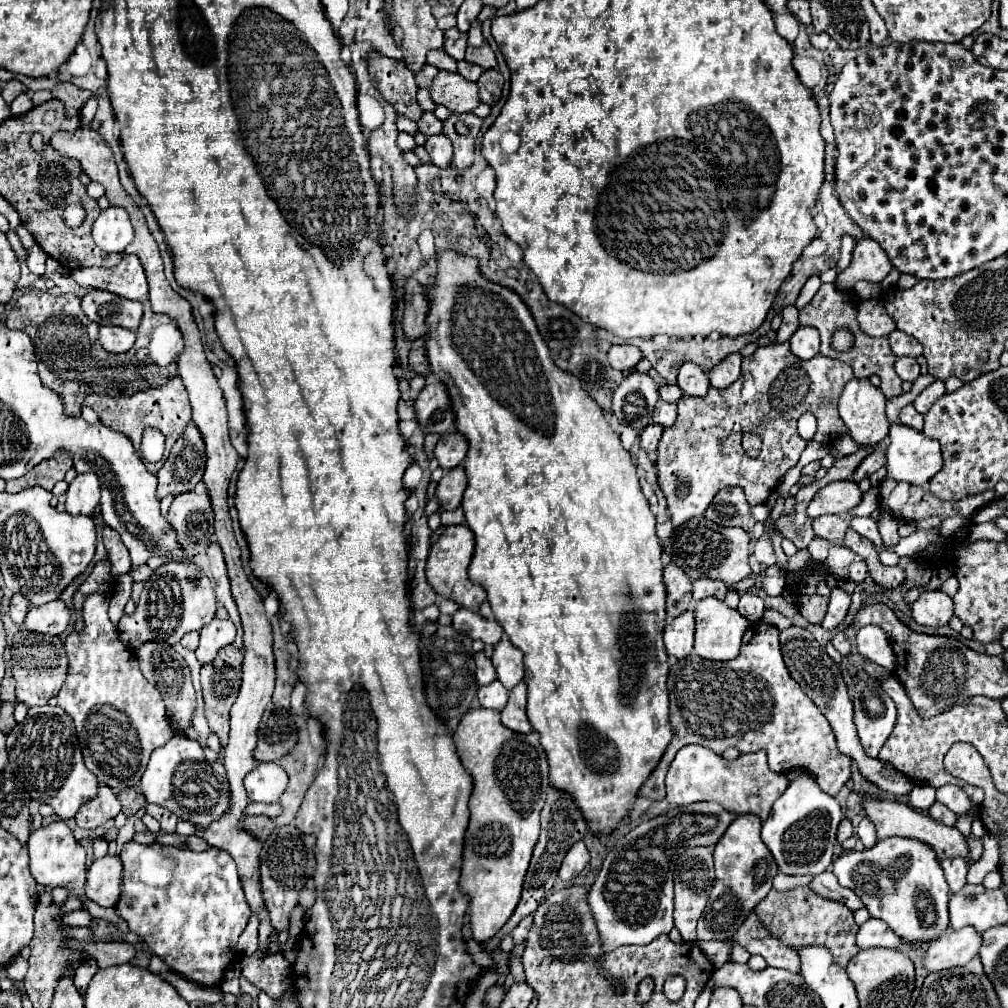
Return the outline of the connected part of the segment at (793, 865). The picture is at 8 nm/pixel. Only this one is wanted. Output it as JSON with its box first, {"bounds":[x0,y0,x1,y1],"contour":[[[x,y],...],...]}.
{"bounds":[762,775,842,875],"contour":[[[810,775],[796,777],[786,793],[776,799],[770,817],[762,823],[762,841],[776,861],[784,861],[786,875],[818,875],[832,865],[832,849],[836,845],[836,829],[842,821],[840,803],[822,793]]]}

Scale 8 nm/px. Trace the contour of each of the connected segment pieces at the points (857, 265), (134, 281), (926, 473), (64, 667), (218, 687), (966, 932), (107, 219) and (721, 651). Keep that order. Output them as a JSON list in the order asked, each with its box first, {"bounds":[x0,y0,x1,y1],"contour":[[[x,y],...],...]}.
[{"bounds":[836,237,892,291],"contour":[[[864,237],[856,243],[852,263],[846,271],[842,271],[836,277],[838,289],[852,291],[852,285],[858,281],[870,281],[870,283],[882,283],[882,279],[890,273],[892,263],[882,251],[882,247],[874,241]]]},{"bounds":[72,253,148,301],"contour":[[[126,253],[122,255],[122,261],[116,267],[76,269],[76,271],[72,271],[72,279],[80,287],[110,291],[114,295],[120,295],[120,297],[132,299],[132,301],[144,301],[148,297],[144,269],[142,269],[138,257],[126,255]]]},{"bounds":[886,423,944,485],"contour":[[[900,423],[890,427],[890,445],[886,449],[886,467],[888,467],[888,475],[896,481],[906,481],[912,485],[924,485],[928,483],[944,465],[942,459],[942,451],[940,451],[940,443],[926,437],[922,431],[904,427]]]},{"bounds":[12,631,68,707],"contour":[[[18,631],[12,639],[12,675],[16,679],[16,701],[24,703],[26,707],[40,707],[54,697],[68,671],[68,657],[64,649],[64,641],[60,637],[48,637],[48,635],[38,635],[34,631]]]},{"bounds":[200,645,242,747],"contour":[[[228,645],[218,653],[214,663],[204,665],[200,671],[206,719],[210,723],[210,731],[214,731],[220,737],[222,747],[228,741],[230,707],[236,701],[240,689],[240,667],[242,651],[234,645]]]},{"bounds":[924,927,982,973],"contour":[[[964,927],[960,931],[948,931],[938,941],[932,941],[924,953],[924,969],[928,973],[966,965],[972,957],[978,955],[982,945],[980,933]]]},{"bounds":[92,207,134,253],"contour":[[[110,207],[94,221],[92,237],[102,251],[124,253],[126,245],[134,239],[128,213],[122,207]]]},{"bounds":[693,597,750,661],"contour":[[[706,597],[696,603],[695,615],[695,635],[693,654],[700,655],[702,659],[712,659],[712,661],[730,661],[738,655],[742,635],[750,623],[736,611],[730,609],[724,601],[718,601],[716,597]]]}]

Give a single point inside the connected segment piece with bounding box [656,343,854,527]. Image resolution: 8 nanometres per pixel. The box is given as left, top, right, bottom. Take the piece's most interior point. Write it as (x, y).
(701, 453)

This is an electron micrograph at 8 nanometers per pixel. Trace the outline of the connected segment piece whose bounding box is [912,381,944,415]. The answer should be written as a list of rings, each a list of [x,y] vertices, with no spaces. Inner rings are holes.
[[[934,381],[932,385],[928,385],[928,387],[914,399],[912,405],[916,407],[918,413],[926,415],[928,409],[932,407],[932,403],[934,403],[938,397],[942,397],[942,395],[944,395],[944,383],[942,383],[942,381]]]

